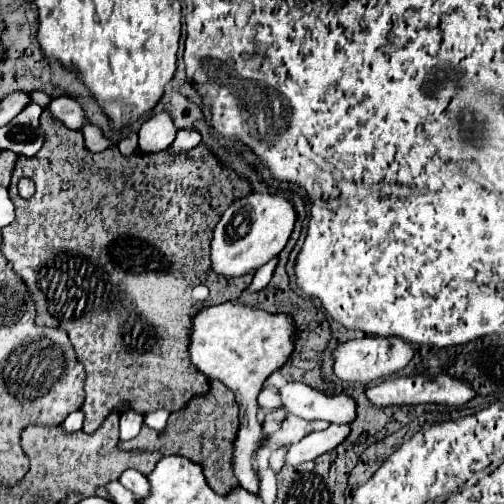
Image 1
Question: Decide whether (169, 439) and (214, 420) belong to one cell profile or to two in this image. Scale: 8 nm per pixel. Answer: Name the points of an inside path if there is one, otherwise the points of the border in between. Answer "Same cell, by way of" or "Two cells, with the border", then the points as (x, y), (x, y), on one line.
Same cell, by way of (198, 431)

